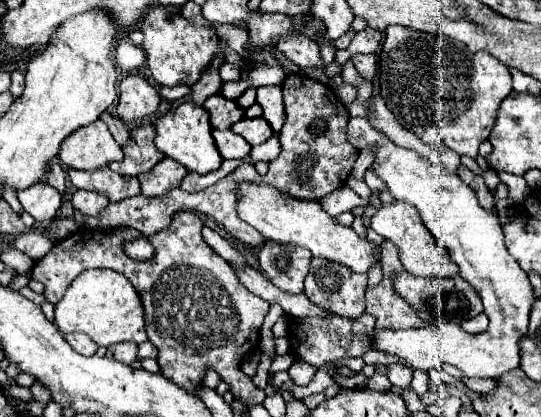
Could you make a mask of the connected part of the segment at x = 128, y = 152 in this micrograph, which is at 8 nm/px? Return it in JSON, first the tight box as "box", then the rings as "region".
{"box":[112,124,164,176],"region":[[[140,124],[130,128],[132,132],[132,144],[122,146],[124,160],[112,162],[112,170],[124,176],[138,176],[152,166],[156,166],[164,154],[154,144],[154,126],[152,124]]]}

